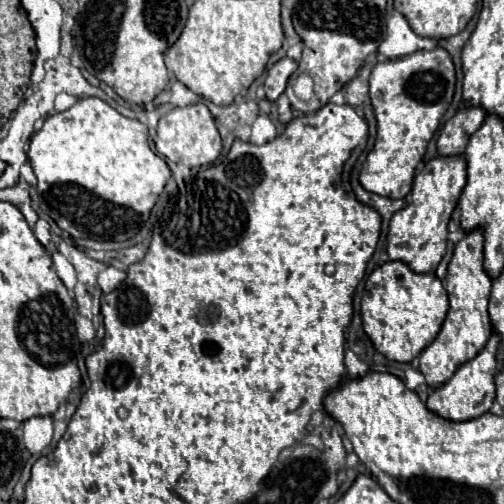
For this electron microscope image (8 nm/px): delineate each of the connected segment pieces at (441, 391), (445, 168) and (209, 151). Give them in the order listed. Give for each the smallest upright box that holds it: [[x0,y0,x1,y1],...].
[[426,332,500,422],[386,156,468,272],[154,104,222,168]]

